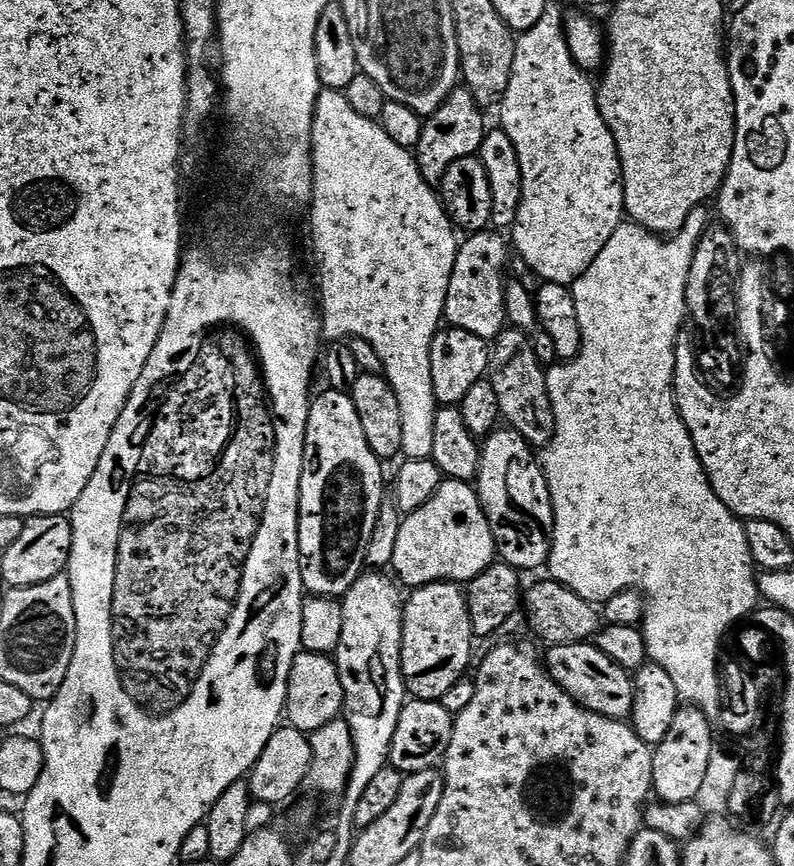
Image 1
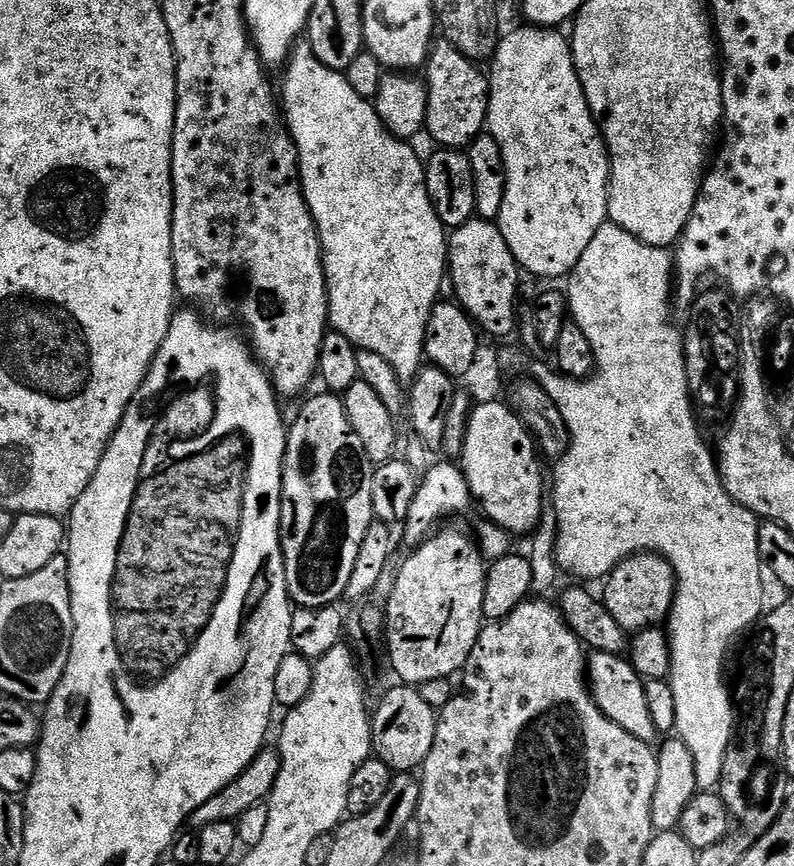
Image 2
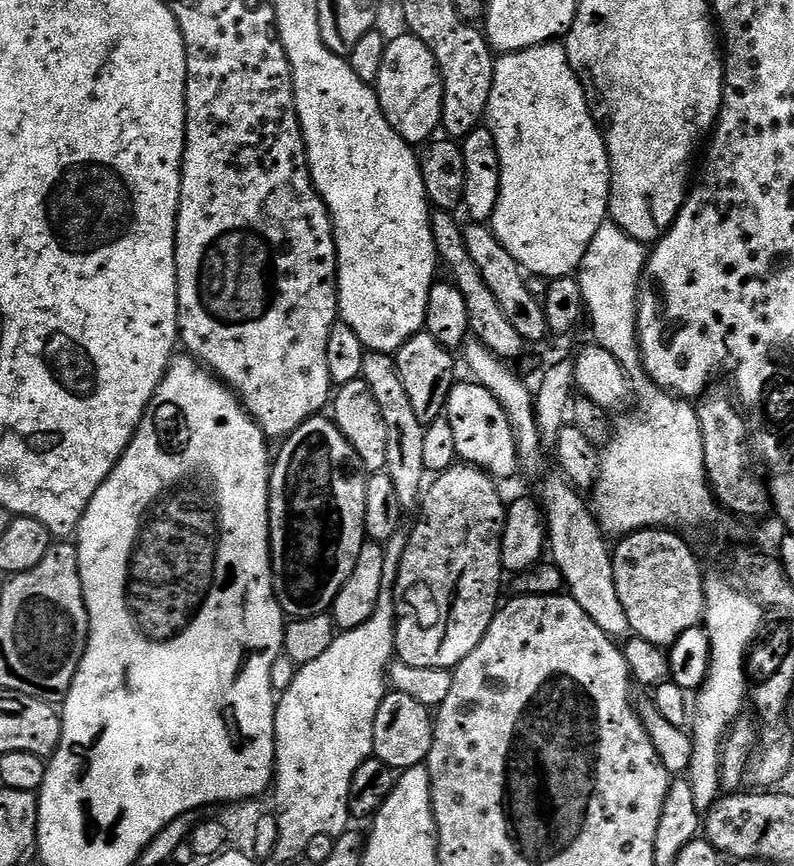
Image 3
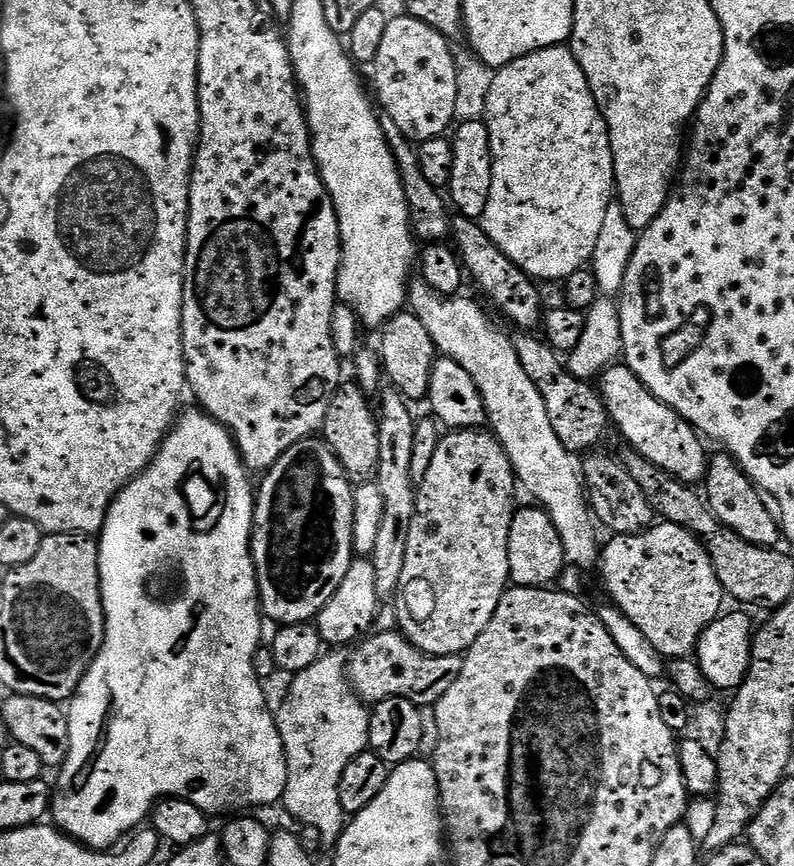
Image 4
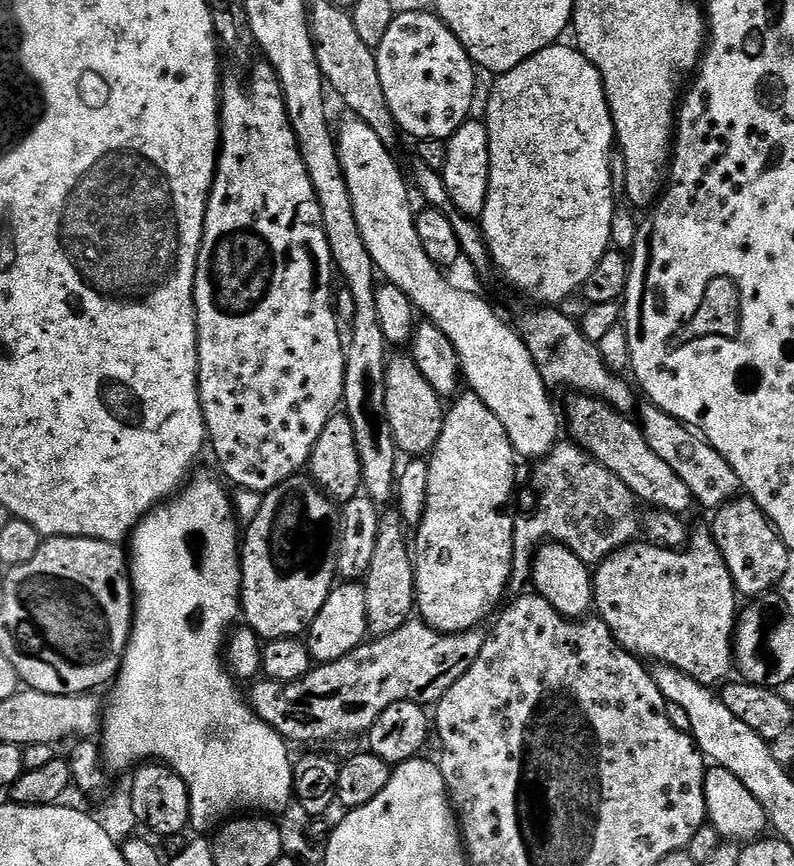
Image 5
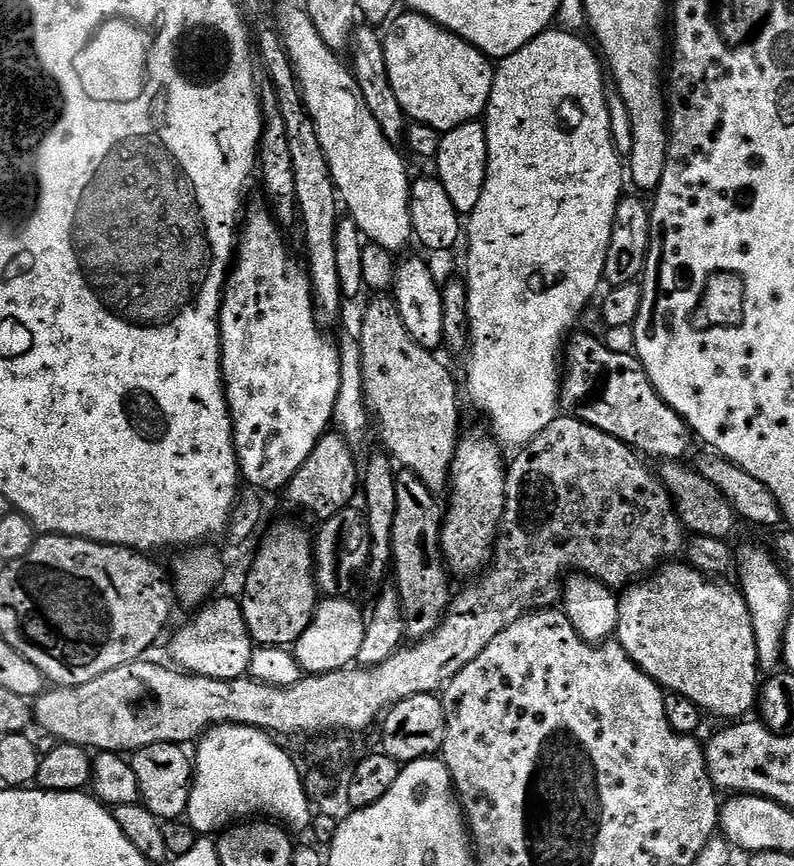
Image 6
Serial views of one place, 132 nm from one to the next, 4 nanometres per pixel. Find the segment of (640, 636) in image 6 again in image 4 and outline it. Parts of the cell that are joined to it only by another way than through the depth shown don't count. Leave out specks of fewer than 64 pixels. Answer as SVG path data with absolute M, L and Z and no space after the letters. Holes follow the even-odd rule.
M658 522L652 525L644 532L637 535L613 535L608 544L603 545L598 561L598 573L604 579L604 588L612 595L611 603L620 609L622 614L626 614L626 618L630 618L630 622L634 622L634 626L638 626L638 630L642 630L642 634L646 634L646 638L650 638L650 646L654 646L654 650L658 650L660 655L665 658L688 658L695 653L696 646L700 642L700 636L709 628L715 620L720 619L724 600L726 601L726 593L722 583L718 580L714 570L714 564L711 561L710 554L704 548L703 544L693 533L684 527L674 525L670 522Z

